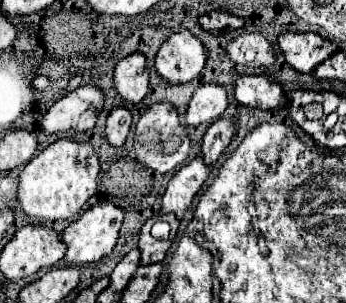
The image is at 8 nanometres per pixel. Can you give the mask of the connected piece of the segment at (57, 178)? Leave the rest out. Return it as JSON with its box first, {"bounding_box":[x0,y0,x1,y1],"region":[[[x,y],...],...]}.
{"bounding_box":[18,139,100,223],"region":[[[58,139],[22,169],[18,187],[22,211],[32,219],[48,223],[56,219],[70,219],[78,215],[84,203],[96,193],[98,177],[100,177],[100,161],[90,143]]]}

